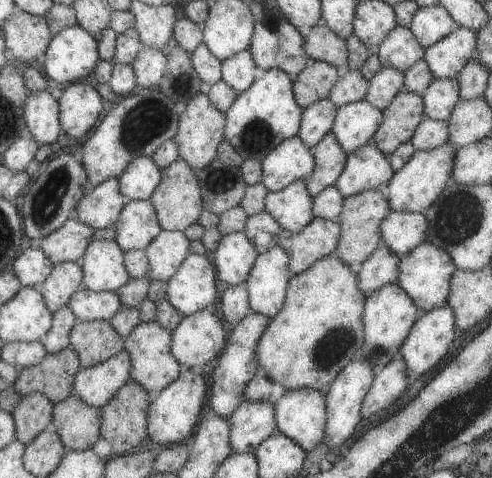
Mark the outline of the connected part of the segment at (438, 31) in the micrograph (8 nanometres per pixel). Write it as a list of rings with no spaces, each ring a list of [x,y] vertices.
[[[441,6],[418,8],[411,17],[408,29],[423,48],[437,42],[453,30],[456,24]]]

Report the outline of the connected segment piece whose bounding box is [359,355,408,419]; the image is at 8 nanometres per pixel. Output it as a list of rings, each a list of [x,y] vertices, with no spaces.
[[[397,355],[375,373],[373,382],[361,401],[361,412],[359,413],[361,419],[375,416],[381,410],[389,408],[403,394],[407,386],[405,378],[408,378],[408,373],[405,372],[405,362]]]

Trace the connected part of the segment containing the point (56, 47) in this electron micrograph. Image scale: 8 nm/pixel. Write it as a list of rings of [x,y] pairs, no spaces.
[[[77,24],[52,36],[43,56],[42,74],[61,84],[84,80],[99,61],[96,38]]]

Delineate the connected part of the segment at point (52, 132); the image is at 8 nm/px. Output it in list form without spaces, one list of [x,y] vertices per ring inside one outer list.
[[[46,91],[29,93],[23,102],[22,116],[28,133],[38,145],[51,144],[62,134],[58,102]]]

